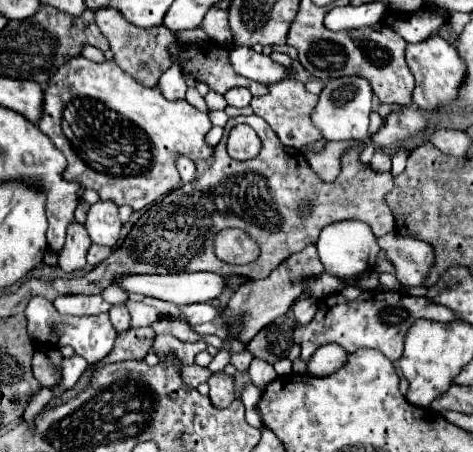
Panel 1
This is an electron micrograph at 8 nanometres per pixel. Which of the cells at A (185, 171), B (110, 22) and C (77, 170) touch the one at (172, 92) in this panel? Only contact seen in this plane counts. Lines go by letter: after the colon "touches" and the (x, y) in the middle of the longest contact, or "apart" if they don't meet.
A: apart
B: touches (170, 62)
C: touches (166, 96)

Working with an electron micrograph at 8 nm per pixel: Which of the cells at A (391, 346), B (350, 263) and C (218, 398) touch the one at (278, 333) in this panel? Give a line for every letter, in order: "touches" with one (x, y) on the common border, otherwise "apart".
A: touches (291, 335)
B: apart
C: apart

